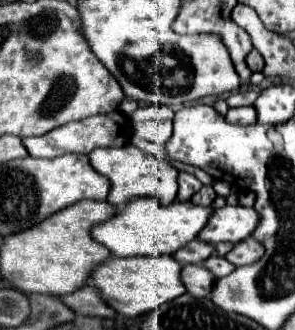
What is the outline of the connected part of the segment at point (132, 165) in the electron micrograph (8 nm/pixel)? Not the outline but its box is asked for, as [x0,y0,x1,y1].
[89,145,177,207]

